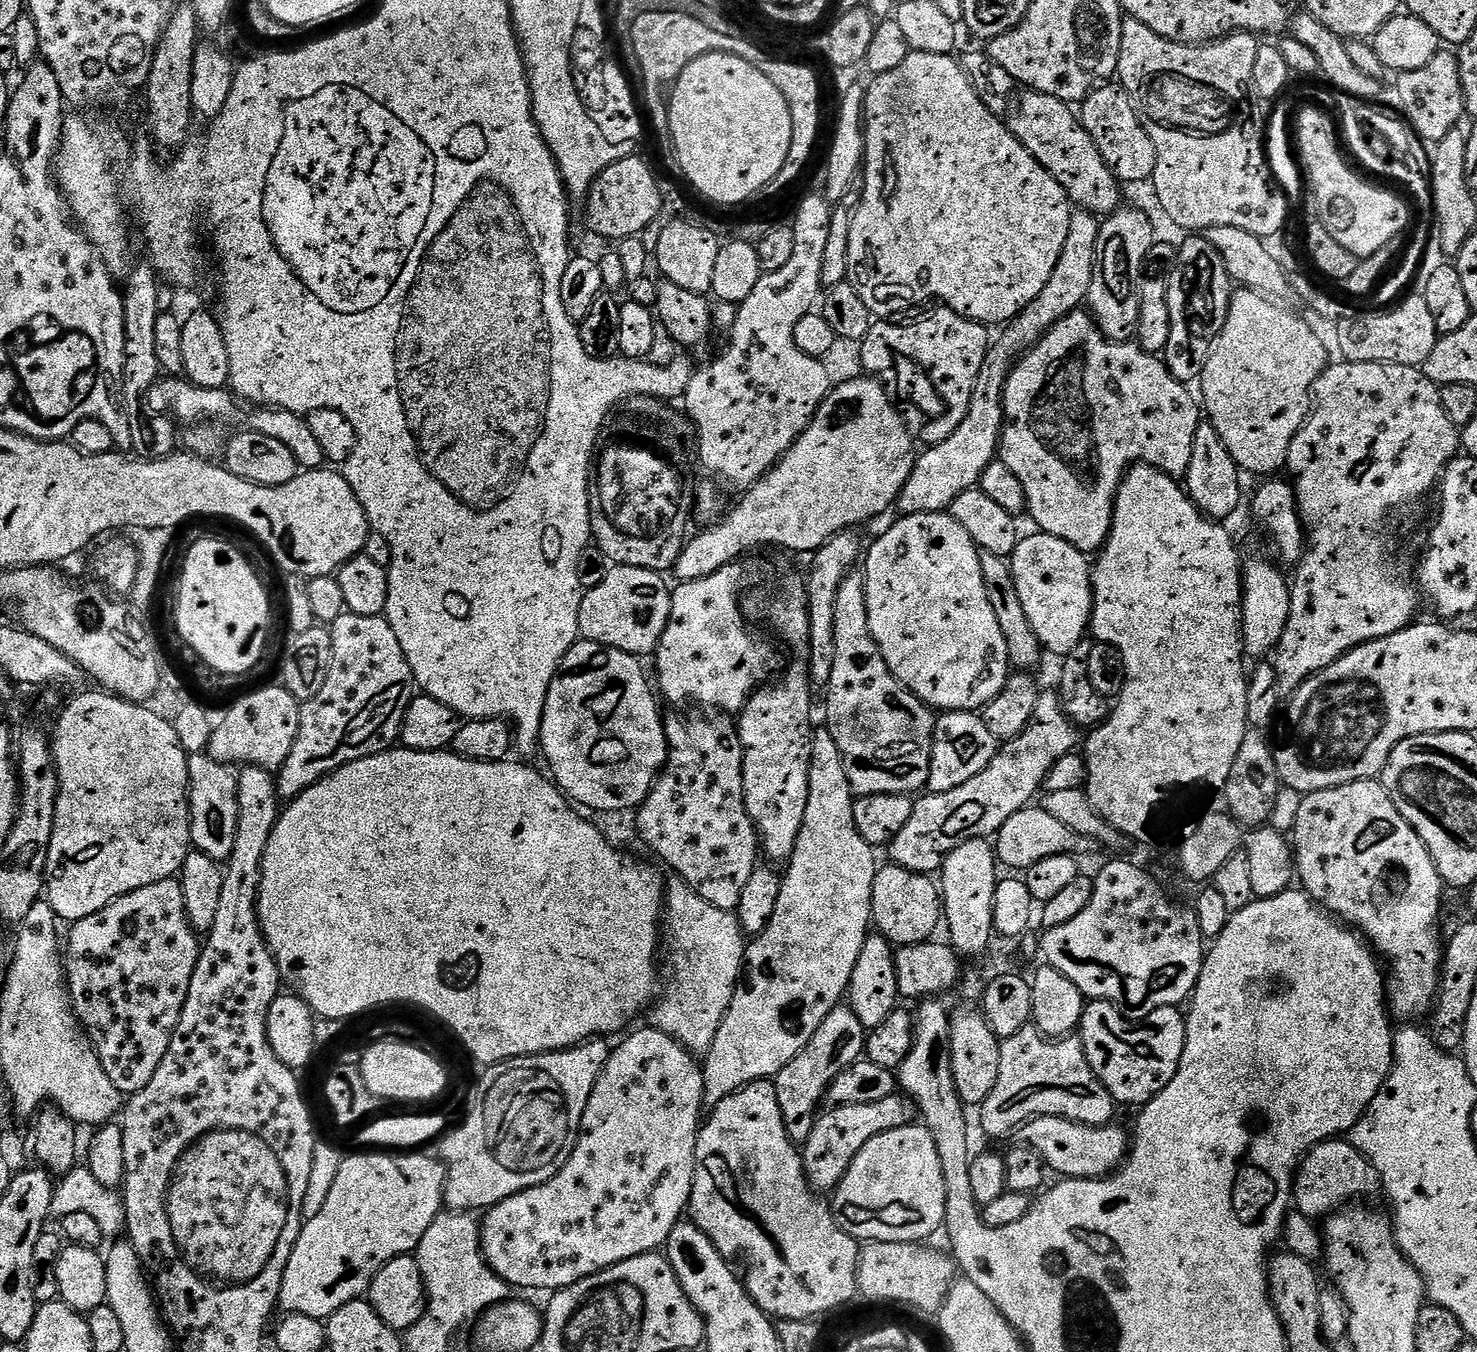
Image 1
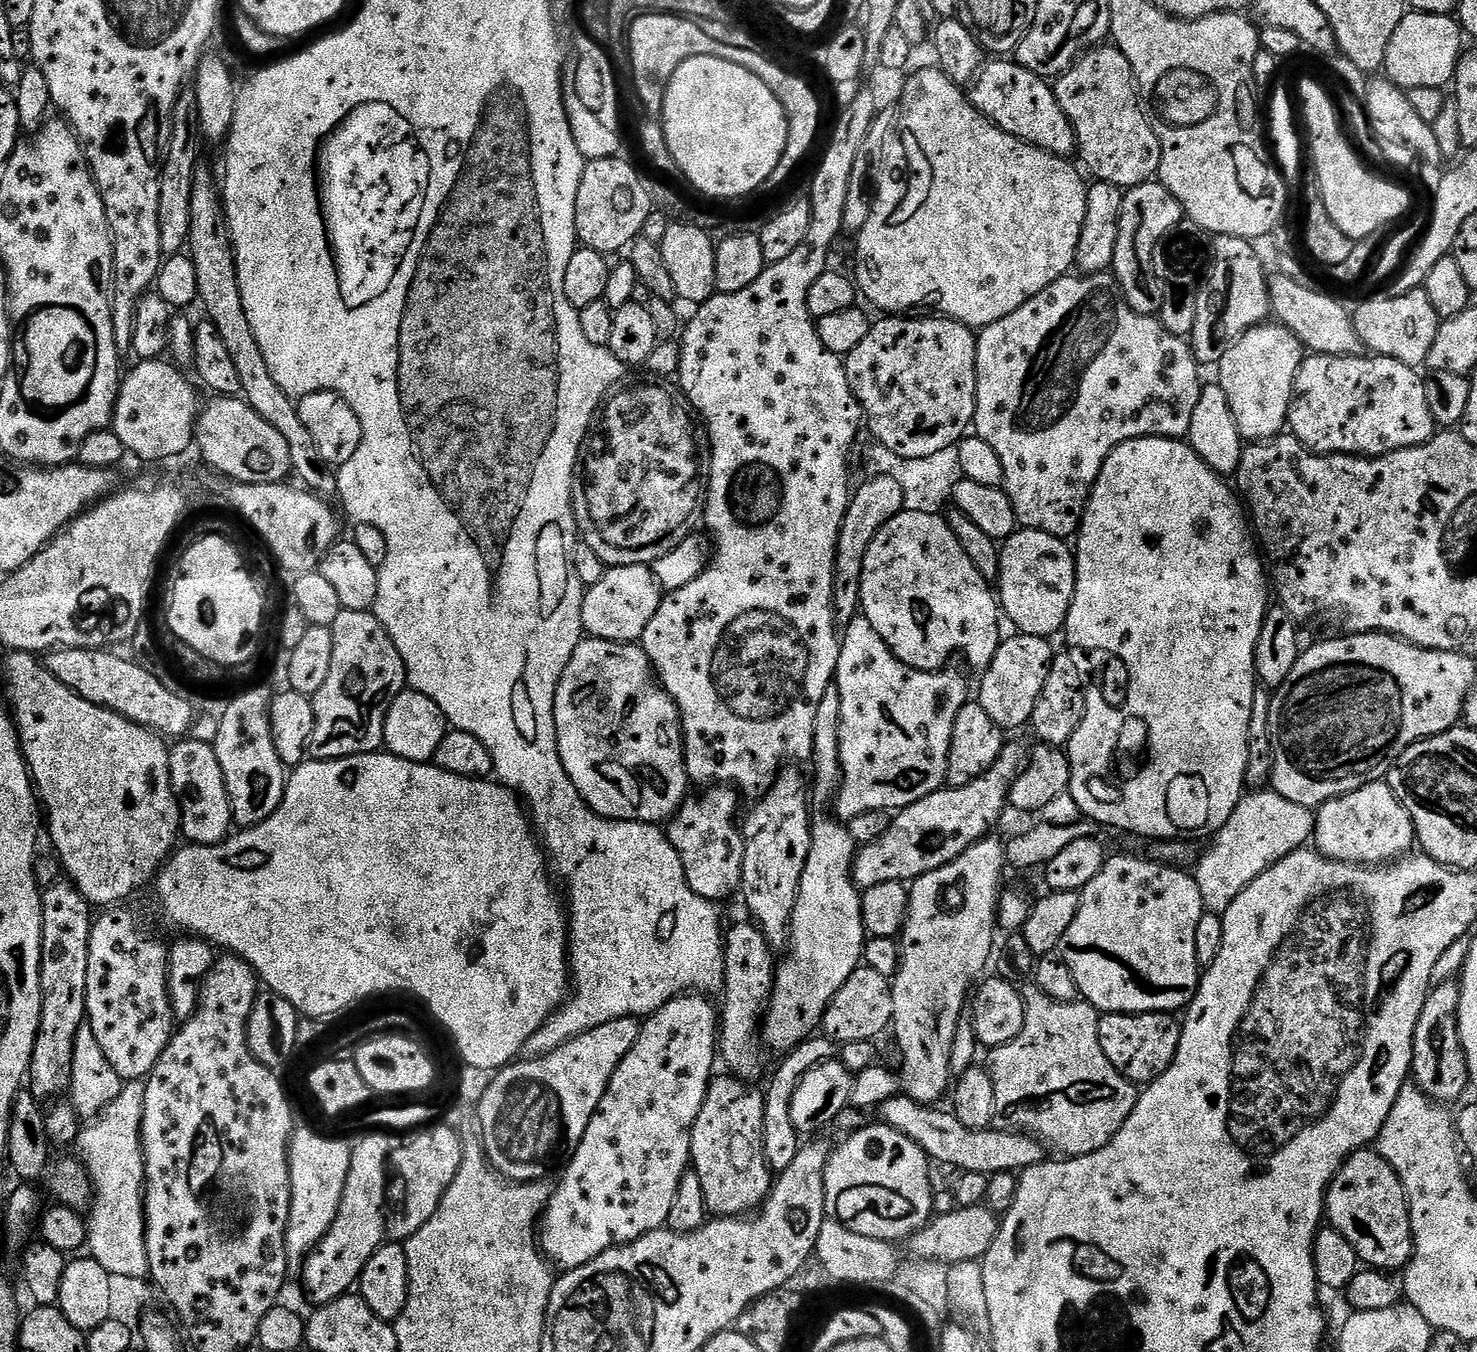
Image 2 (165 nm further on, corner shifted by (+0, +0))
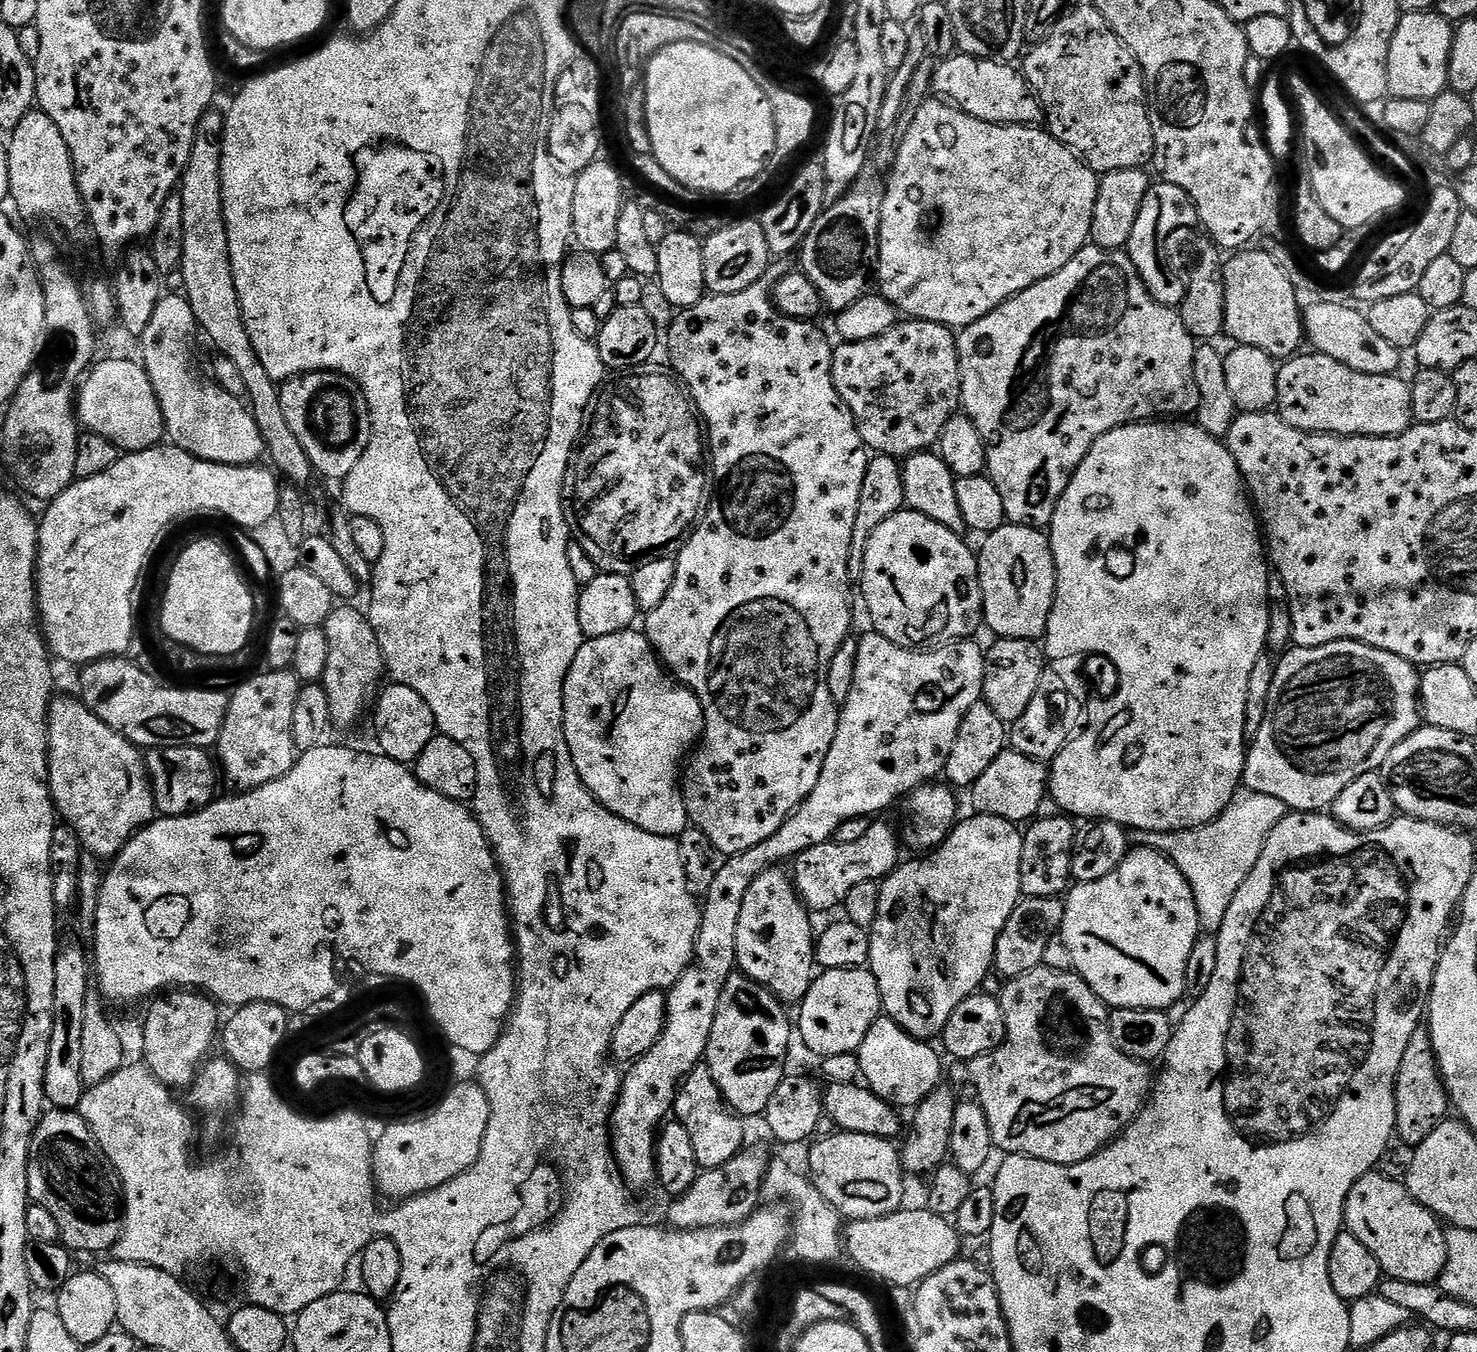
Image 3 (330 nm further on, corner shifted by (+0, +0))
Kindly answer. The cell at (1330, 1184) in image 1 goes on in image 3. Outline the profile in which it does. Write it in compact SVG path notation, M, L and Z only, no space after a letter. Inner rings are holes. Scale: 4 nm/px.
M1380 1170L1368 1172L1354 1182L1354 1190L1344 1203L1344 1228L1378 1258L1380 1271L1389 1280L1434 1284L1444 1273L1448 1261L1445 1225L1412 1197L1403 1182L1383 1176Z

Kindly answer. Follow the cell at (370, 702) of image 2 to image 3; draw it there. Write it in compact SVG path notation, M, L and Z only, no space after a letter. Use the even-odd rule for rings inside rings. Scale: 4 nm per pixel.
M352 606L333 607L330 618L326 618L323 627L326 642L330 646L330 655L326 658L326 674L322 683L326 690L326 696L330 698L330 718L337 729L352 728L363 718L364 711L367 708L369 711L370 705L381 687L380 679L385 679L386 676L384 655L378 646L378 638L374 634L371 622L368 621L367 615L361 609L359 612L356 608L348 607Z

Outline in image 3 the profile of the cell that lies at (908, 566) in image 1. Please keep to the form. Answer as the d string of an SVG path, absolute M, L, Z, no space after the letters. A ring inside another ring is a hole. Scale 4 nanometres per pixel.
M901 510L893 514L890 518L886 518L886 522L882 522L882 526L878 526L878 530L874 530L874 534L870 534L870 542L866 542L866 550L864 551L864 569L862 570L862 578L858 581L858 592L864 595L864 604L868 607L868 616L872 619L871 627L875 631L882 633L886 638L890 638L890 642L895 644L907 645L909 642L916 642L912 640L936 640L932 642L959 642L965 638L971 637L973 635L972 631L976 627L981 627L984 618L984 599L982 598L982 590L980 589L980 566L978 563L978 556L975 551L971 552L970 549L964 545L965 537L958 532L951 532L946 530L946 526L938 526L938 522L934 522L930 518L926 518L926 514L918 514L911 510Z

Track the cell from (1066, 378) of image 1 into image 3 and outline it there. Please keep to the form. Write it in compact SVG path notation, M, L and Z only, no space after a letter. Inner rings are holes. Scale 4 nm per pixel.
M1089 243L1058 274L1050 274L1042 282L1022 290L1014 298L1010 298L1002 306L998 306L986 318L978 318L969 328L963 329L956 337L956 349L960 359L960 398L963 411L978 426L978 434L982 434L984 445L988 447L988 479L998 486L998 494L1002 494L1002 503L1006 505L1007 523L1024 524L1027 528L1047 529L1054 518L1054 510L1068 488L1073 474L1080 463L1088 456L1090 446L1102 434L1110 434L1110 430L1121 428L1127 424L1156 422L1161 418L1188 418L1198 410L1198 382L1194 382L1194 354L1198 344L1186 330L1179 311L1162 302L1158 302L1146 290L1138 270L1134 270L1134 262L1130 262L1127 251L1106 250L1097 244Z

